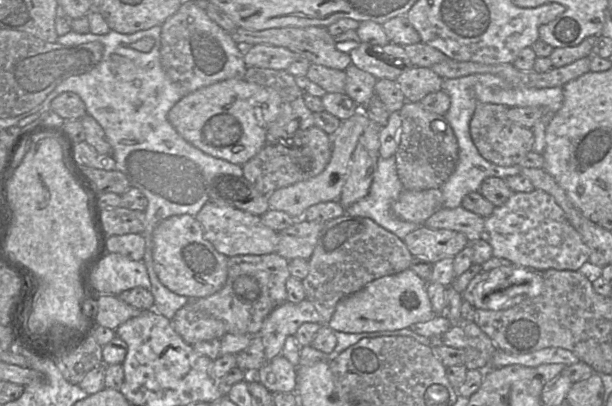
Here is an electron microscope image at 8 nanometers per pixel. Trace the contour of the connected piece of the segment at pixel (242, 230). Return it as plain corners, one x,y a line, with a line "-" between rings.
208,201
195,216
202,226
204,237
214,248
227,257
238,255
265,255
276,253
278,232
266,227
260,216

